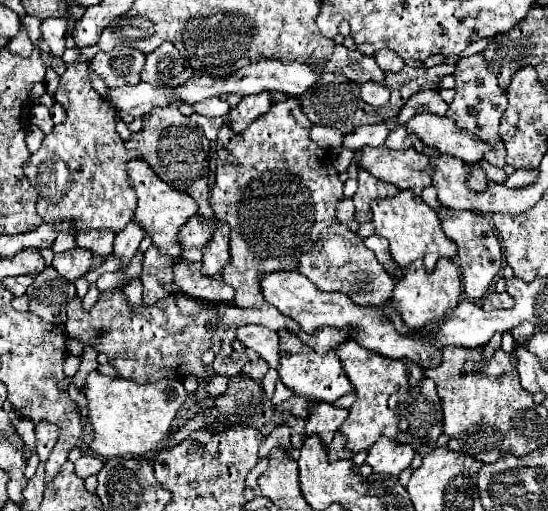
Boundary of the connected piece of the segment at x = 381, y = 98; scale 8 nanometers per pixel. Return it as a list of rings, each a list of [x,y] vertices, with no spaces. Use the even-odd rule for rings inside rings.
[[[368,80],[368,82],[364,82],[360,86],[360,96],[370,106],[384,106],[388,102],[388,98],[390,98],[390,92],[388,92],[386,86],[382,86],[382,84],[374,82],[374,80]]]

